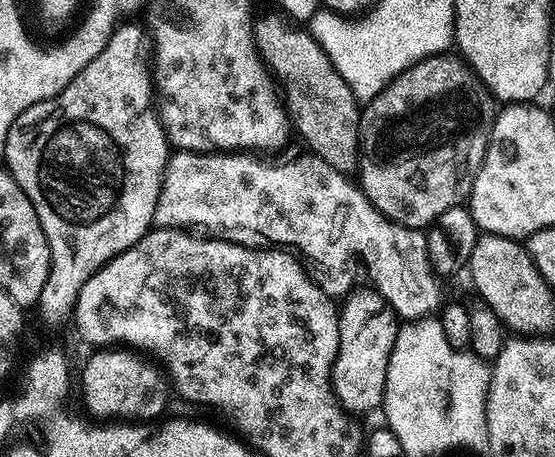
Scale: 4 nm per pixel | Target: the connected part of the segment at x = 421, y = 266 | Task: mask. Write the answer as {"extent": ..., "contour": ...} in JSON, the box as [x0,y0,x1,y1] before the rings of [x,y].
{"extent":[152,150,442,320],"contour":[[[177,150],[169,154],[164,167],[164,180],[160,182],[158,205],[154,209],[152,222],[160,229],[205,227],[209,236],[243,247],[291,249],[309,264],[317,263],[328,275],[340,275],[347,269],[347,255],[360,255],[372,278],[371,286],[380,292],[385,303],[401,320],[431,316],[441,306],[442,298],[440,287],[436,284],[438,277],[428,260],[427,234],[423,230],[403,227],[387,219],[349,176],[326,165],[326,161],[318,155],[303,154],[289,163],[276,163],[271,167],[248,153]]]}

